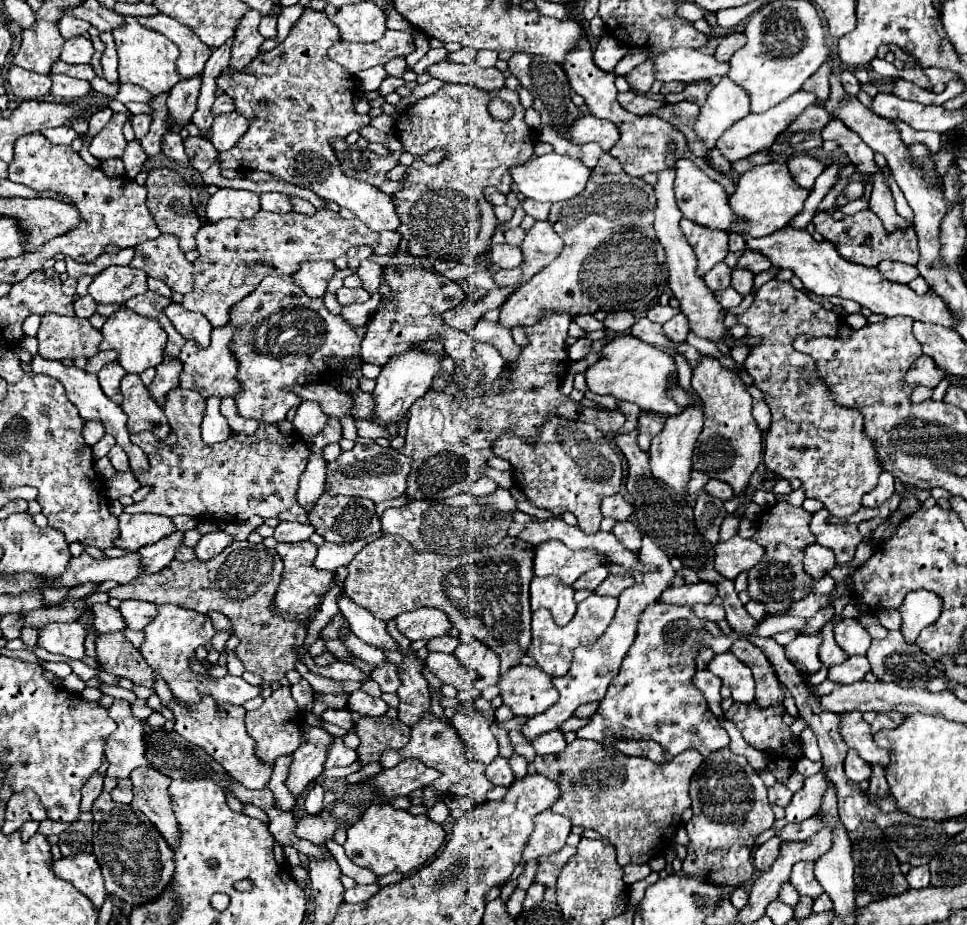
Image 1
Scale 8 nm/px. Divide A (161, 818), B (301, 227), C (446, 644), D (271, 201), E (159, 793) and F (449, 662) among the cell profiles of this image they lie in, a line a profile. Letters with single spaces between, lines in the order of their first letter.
A E
B
C
D
F

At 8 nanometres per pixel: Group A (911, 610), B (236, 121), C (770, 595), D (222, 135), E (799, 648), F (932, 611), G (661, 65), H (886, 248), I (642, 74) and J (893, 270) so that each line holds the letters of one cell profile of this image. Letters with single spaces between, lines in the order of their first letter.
A F
B D
C
E
G
H
I
J

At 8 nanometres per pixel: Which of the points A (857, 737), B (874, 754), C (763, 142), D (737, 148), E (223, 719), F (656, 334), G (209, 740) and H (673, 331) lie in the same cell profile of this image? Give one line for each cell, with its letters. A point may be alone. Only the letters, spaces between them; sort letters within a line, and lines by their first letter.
A B
C D
E G
F
H

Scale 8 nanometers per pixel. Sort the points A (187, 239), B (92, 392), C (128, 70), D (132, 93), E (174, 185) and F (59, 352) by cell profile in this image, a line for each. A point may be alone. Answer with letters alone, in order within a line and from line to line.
A E
B
C
D
F

